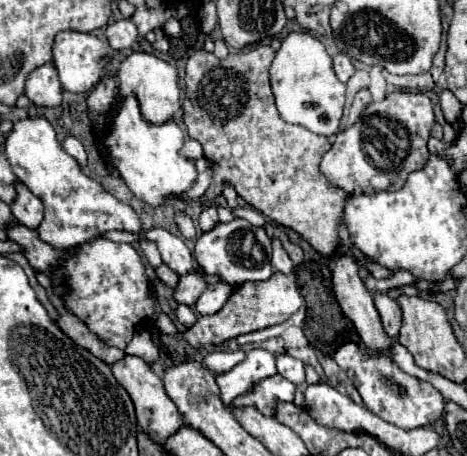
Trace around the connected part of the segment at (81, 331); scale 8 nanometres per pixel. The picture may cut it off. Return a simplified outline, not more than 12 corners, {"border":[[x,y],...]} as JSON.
{"border":[[37,274],[57,310],[55,324],[81,348],[113,364],[123,350],[107,346],[89,326],[65,308],[51,278]]}

